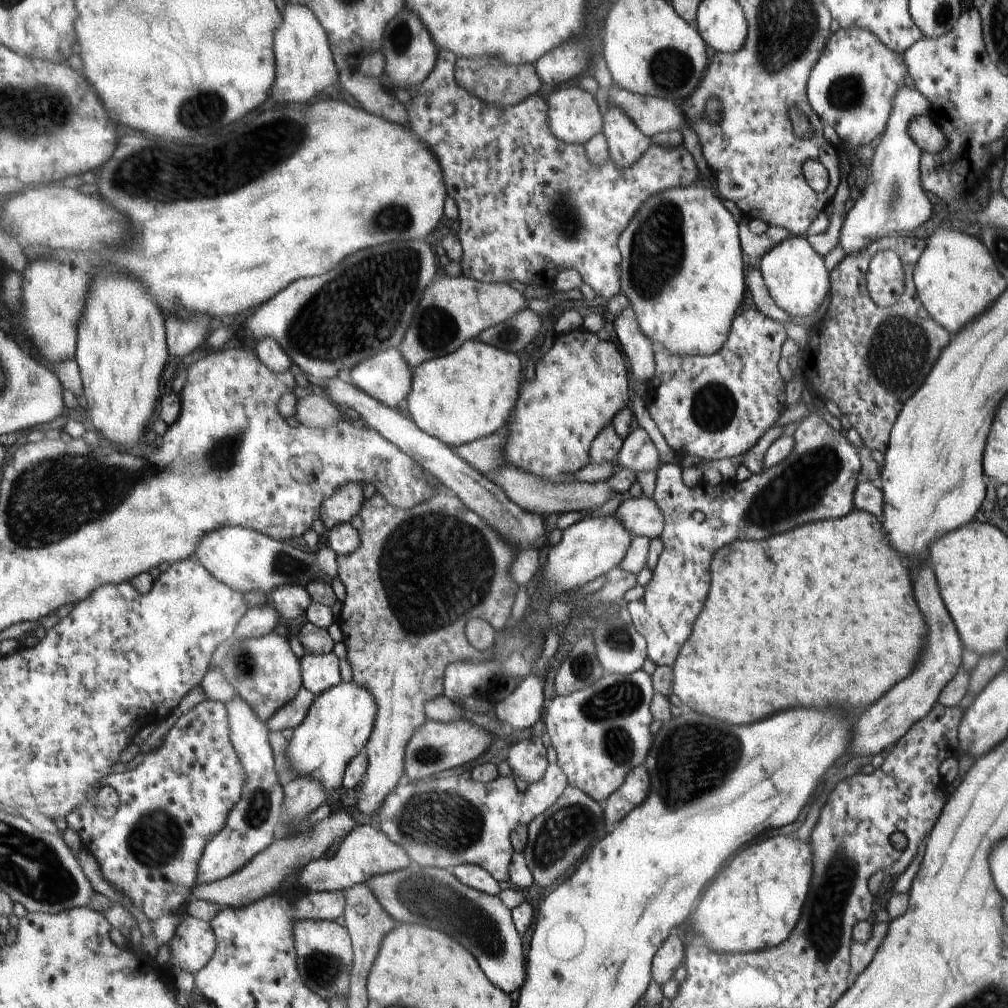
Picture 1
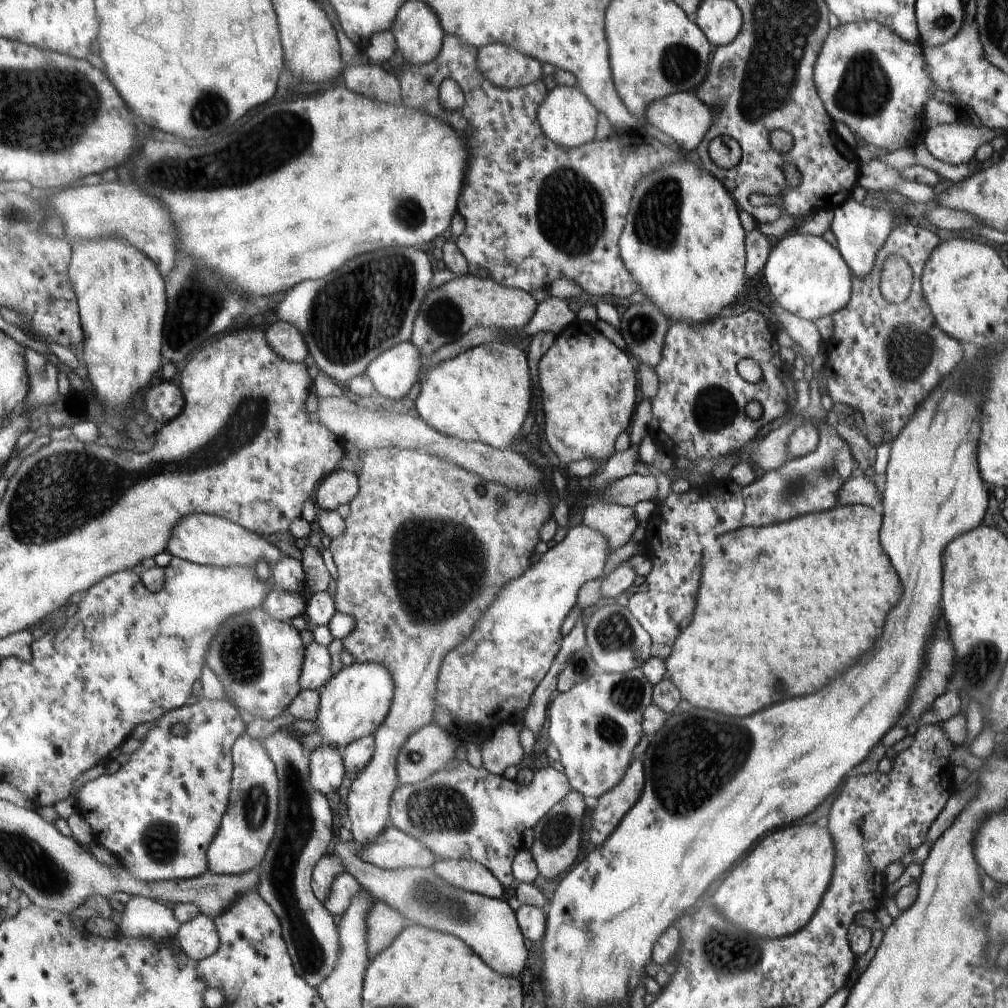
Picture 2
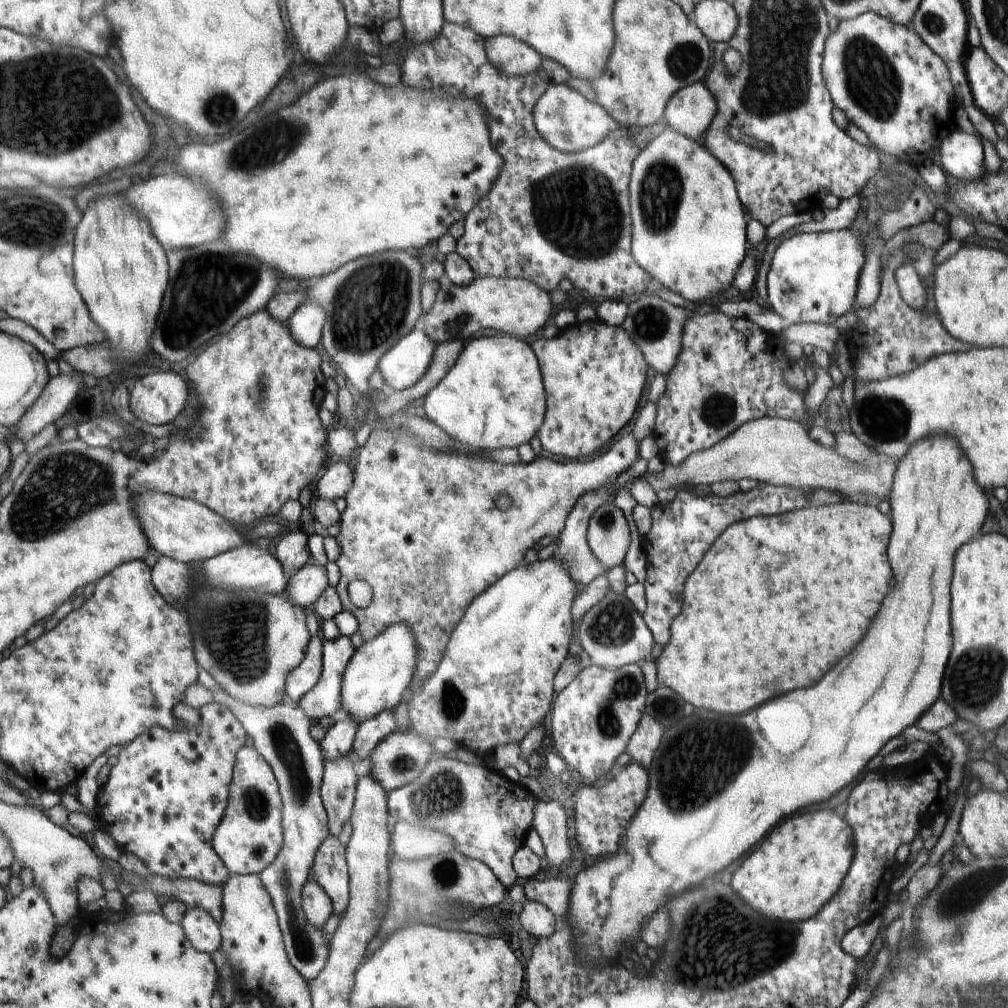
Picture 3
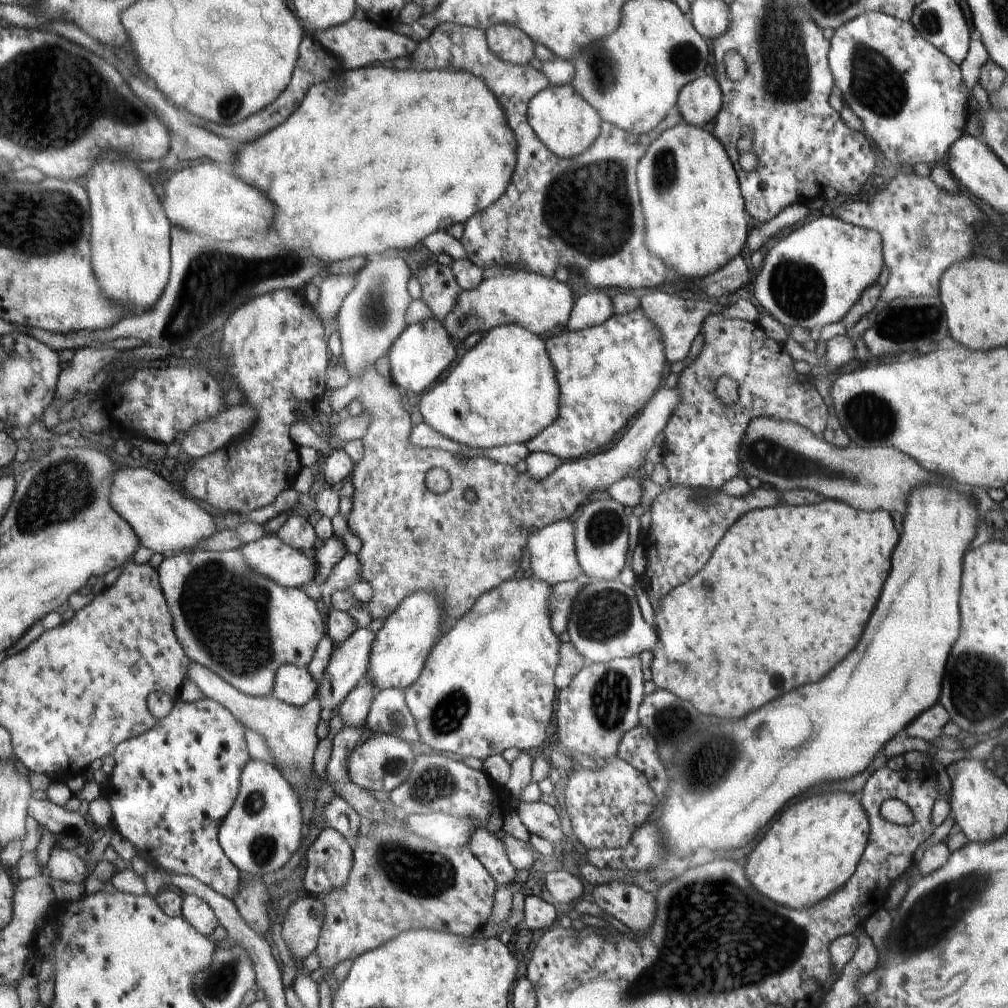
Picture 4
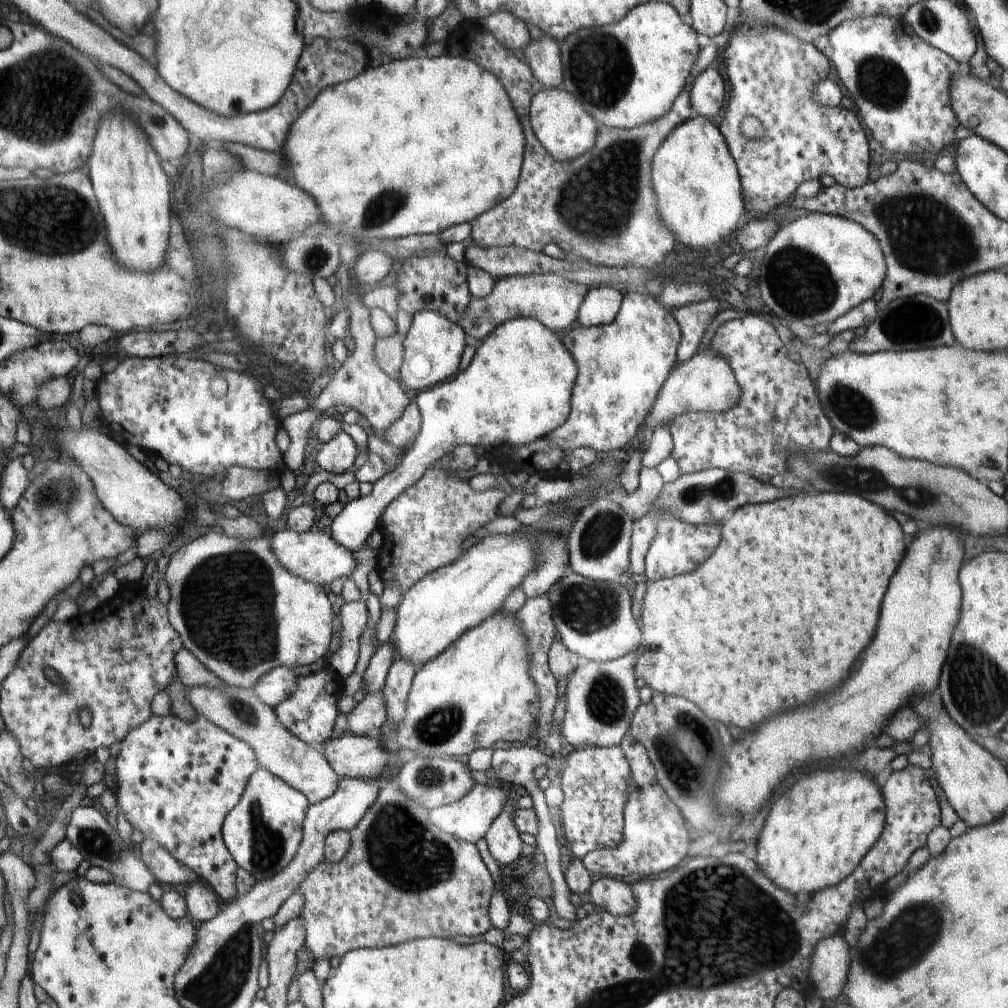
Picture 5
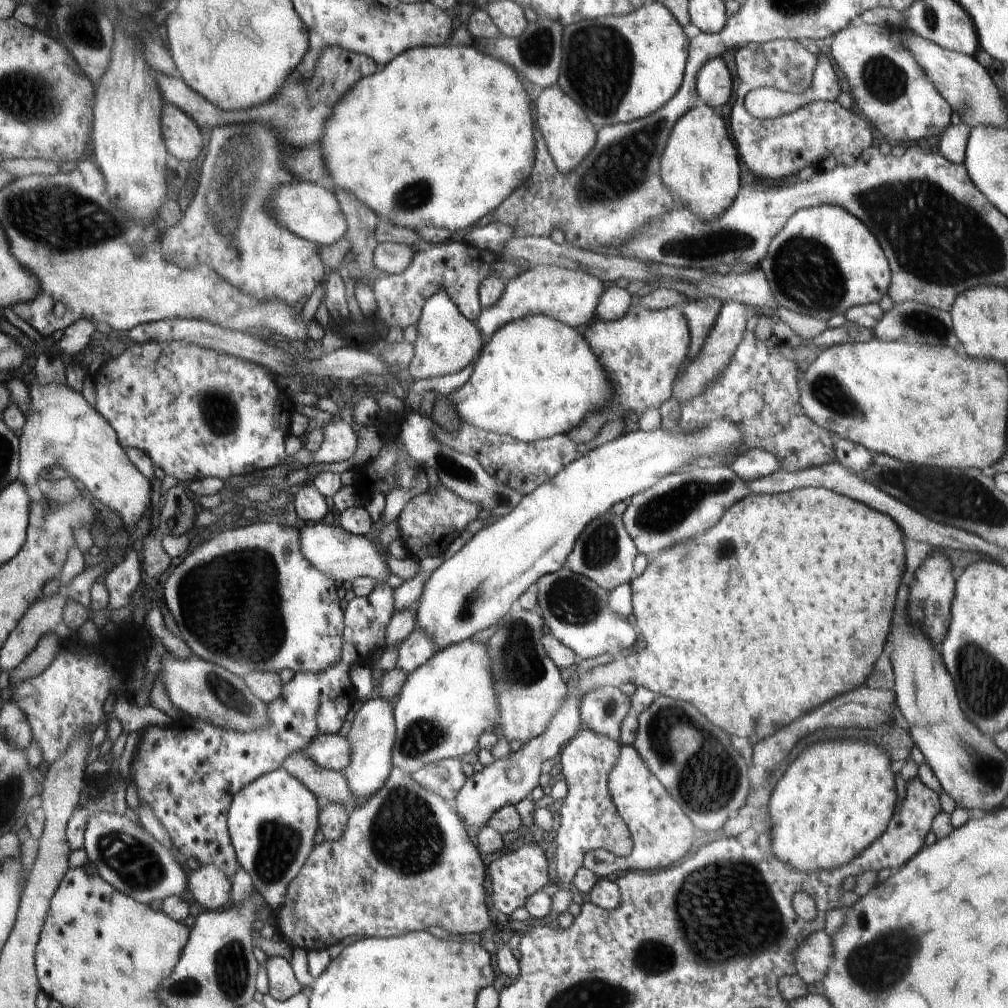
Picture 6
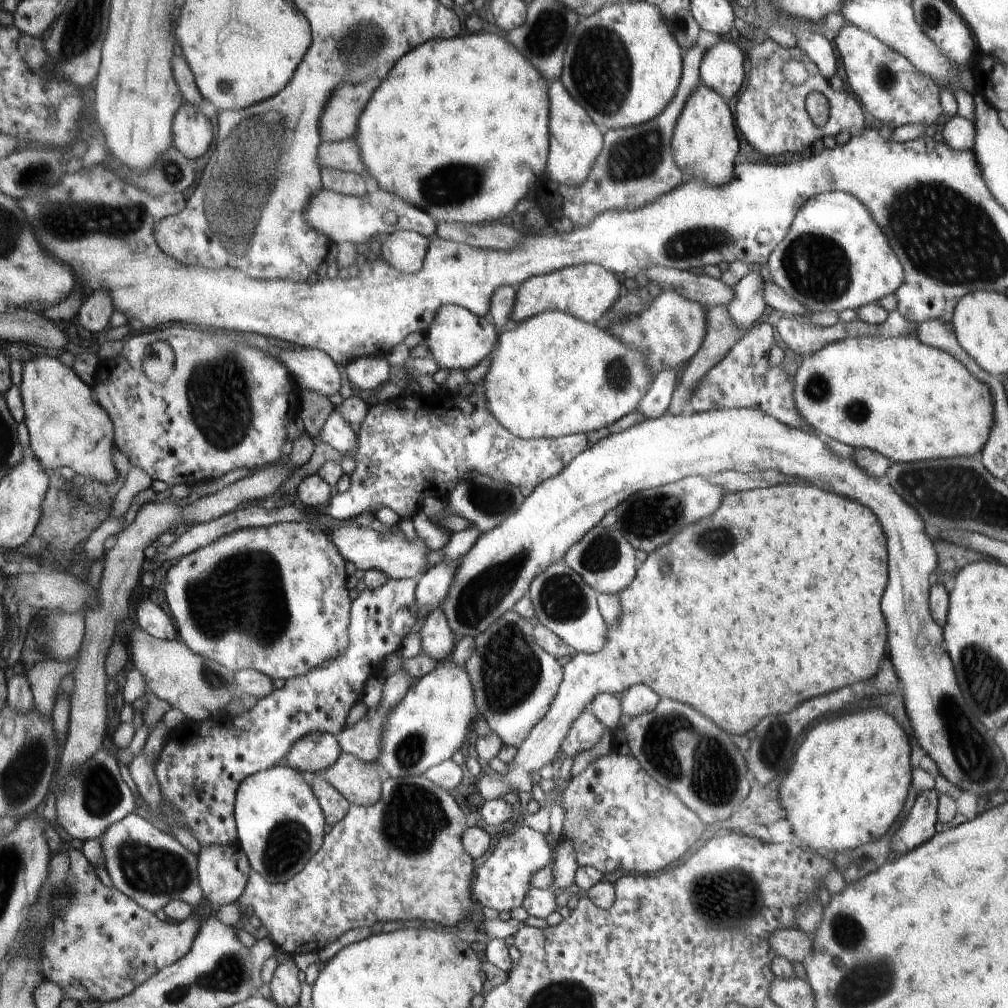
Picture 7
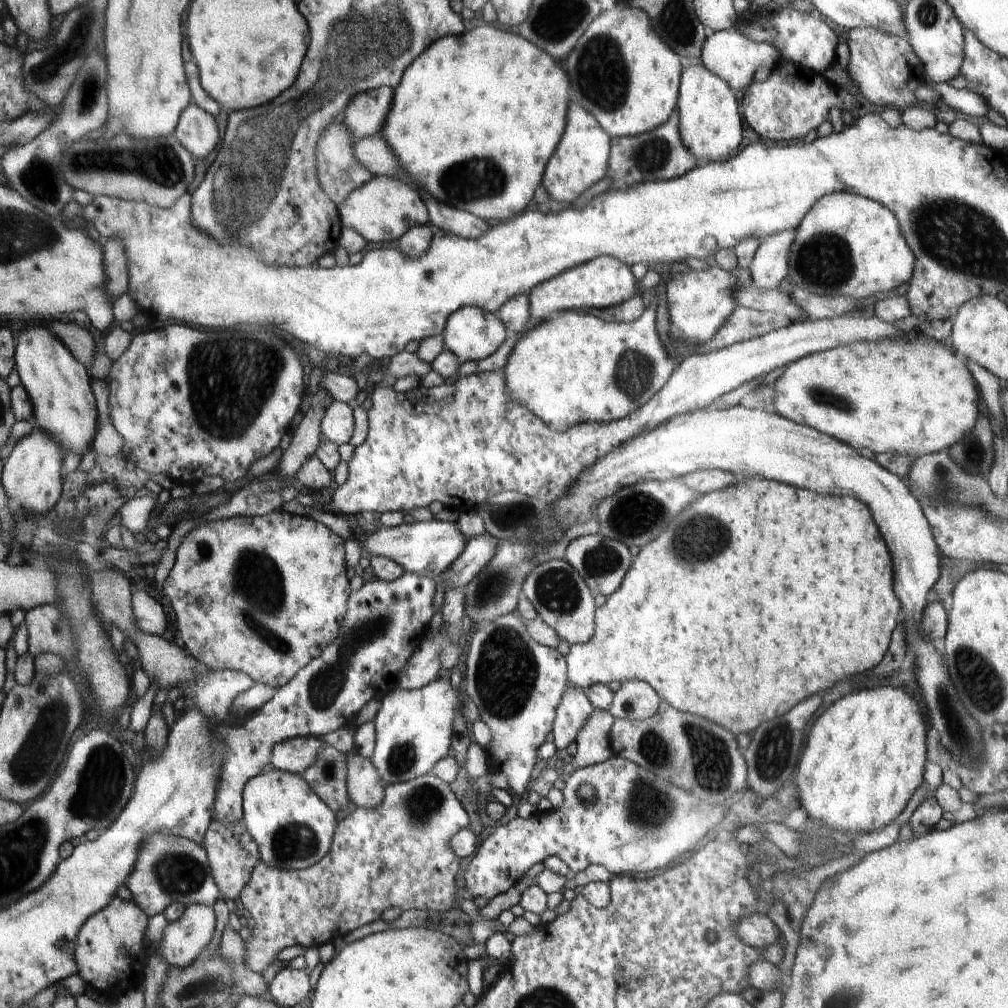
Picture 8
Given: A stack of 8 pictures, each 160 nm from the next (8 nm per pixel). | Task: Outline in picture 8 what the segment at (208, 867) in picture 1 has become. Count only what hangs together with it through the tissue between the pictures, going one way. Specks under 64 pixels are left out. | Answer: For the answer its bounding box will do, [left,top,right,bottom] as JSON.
[243,768,336,871]

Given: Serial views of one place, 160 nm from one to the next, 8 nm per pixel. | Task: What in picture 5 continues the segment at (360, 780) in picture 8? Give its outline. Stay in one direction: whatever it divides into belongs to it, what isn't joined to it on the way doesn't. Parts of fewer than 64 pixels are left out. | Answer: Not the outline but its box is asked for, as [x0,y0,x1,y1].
[186,682,340,804]

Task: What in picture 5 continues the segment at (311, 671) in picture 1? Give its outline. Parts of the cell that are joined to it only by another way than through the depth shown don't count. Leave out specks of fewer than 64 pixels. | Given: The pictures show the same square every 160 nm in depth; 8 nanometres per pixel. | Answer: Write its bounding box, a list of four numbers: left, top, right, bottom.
[252,665,297,708]

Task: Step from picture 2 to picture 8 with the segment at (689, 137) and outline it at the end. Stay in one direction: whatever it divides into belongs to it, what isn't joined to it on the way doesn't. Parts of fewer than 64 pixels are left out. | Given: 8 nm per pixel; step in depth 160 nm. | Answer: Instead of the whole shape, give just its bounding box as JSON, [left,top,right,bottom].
[700,30,776,90]

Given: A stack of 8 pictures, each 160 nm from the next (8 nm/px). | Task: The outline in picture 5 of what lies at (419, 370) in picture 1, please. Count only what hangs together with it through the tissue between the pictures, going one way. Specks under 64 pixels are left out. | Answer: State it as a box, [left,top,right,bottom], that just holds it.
[332,318,577,552]

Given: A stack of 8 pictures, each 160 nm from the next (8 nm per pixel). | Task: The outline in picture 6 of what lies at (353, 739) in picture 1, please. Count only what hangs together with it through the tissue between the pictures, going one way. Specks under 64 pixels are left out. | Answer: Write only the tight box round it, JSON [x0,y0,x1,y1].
[415,420,746,651]

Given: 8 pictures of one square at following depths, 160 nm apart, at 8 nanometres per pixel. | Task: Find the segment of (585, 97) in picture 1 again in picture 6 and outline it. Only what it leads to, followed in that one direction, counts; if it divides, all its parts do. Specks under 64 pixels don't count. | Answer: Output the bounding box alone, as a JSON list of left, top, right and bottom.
[535,84,599,174]

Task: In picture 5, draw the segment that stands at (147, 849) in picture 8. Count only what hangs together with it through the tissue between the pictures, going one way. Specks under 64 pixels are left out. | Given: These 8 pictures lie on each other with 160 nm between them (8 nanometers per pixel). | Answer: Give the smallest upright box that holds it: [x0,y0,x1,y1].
[66,806,156,892]

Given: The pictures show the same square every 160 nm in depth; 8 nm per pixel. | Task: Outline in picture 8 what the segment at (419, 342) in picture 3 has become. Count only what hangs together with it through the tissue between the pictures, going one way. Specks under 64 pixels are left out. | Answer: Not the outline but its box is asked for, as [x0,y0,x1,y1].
[441,306,507,363]

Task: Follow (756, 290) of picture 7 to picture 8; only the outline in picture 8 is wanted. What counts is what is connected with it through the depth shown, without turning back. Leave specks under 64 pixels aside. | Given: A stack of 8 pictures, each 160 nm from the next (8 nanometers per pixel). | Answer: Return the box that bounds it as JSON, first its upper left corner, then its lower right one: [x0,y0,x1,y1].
[749,228,797,291]

